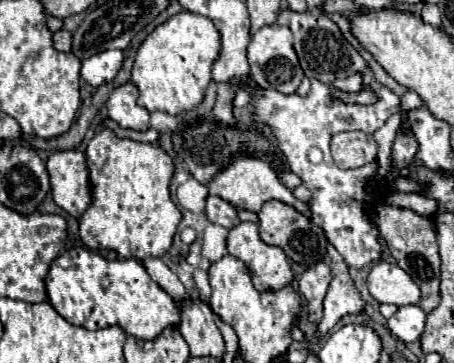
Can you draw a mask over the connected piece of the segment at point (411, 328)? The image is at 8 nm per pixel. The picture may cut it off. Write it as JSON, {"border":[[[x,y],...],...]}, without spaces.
{"border":[[[399,306],[399,310],[389,318],[389,330],[405,344],[419,340],[425,326],[425,312],[419,306]]]}

